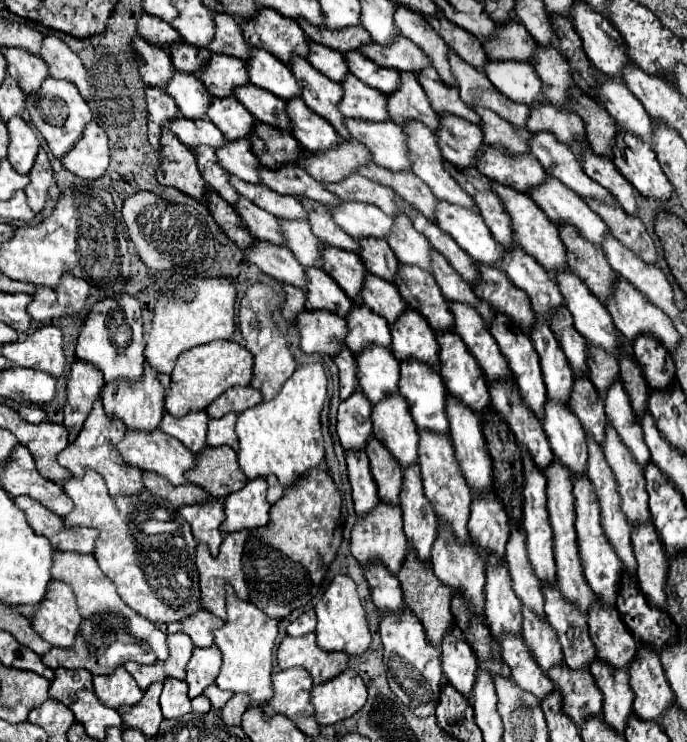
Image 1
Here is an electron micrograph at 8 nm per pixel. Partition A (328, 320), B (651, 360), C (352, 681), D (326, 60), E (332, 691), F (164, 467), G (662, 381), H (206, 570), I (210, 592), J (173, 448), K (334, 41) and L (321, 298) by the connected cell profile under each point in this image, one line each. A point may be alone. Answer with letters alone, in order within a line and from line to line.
A
B G
C E
D
F J
H I
K
L

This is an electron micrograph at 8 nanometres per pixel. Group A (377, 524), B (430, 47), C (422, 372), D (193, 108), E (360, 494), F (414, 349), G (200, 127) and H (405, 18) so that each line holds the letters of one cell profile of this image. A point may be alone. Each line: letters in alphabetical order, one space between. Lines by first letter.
A
B H
C
D
E
F
G

